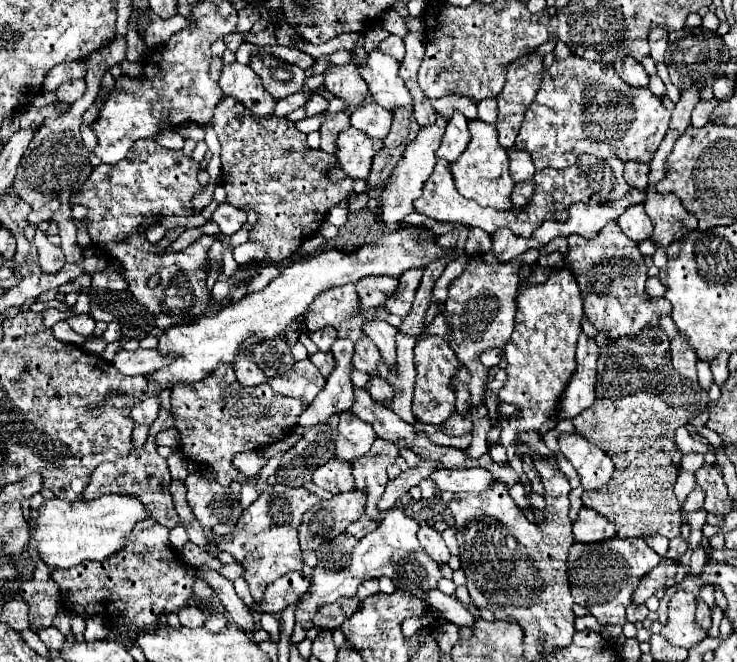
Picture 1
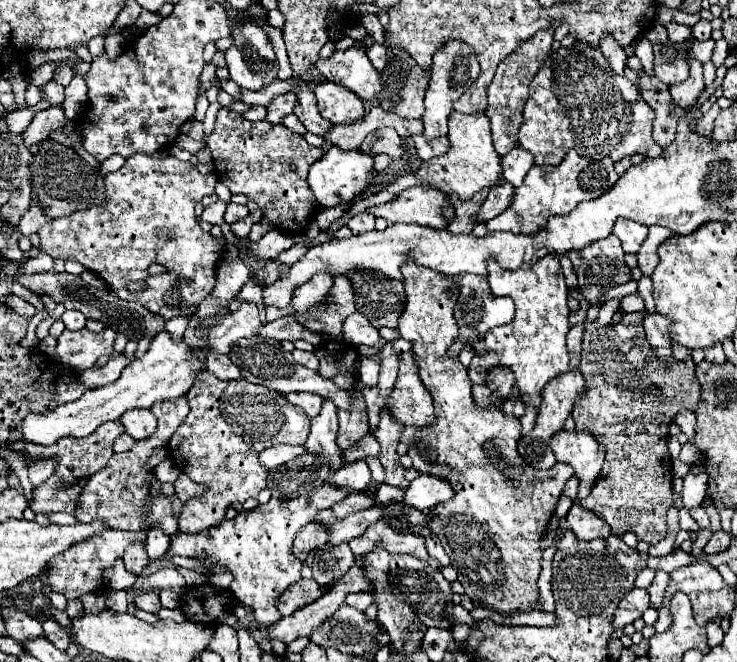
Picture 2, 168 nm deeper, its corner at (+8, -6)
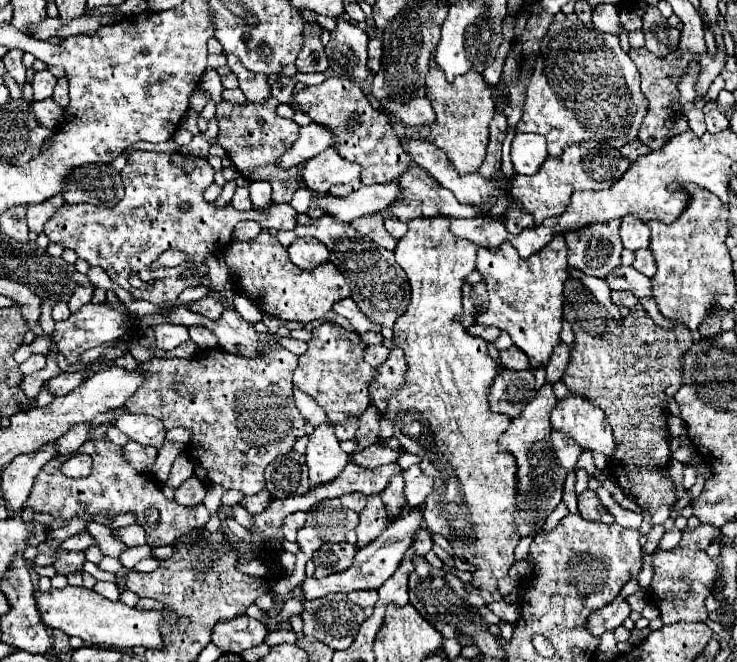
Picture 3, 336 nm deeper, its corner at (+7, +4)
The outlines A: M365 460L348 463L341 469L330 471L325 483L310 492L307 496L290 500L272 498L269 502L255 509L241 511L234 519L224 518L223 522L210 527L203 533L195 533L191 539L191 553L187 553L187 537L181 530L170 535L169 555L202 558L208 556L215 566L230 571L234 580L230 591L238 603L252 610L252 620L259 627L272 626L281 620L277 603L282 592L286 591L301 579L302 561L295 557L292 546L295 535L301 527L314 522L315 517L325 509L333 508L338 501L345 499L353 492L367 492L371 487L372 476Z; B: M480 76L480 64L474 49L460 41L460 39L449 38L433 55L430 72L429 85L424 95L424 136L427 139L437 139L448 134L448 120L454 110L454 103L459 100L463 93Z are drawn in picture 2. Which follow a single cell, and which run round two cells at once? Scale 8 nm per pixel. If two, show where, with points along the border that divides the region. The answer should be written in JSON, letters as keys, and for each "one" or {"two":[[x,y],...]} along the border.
{"A":{"two":[[326,482],[345,486],[354,491]]},"B":"one"}

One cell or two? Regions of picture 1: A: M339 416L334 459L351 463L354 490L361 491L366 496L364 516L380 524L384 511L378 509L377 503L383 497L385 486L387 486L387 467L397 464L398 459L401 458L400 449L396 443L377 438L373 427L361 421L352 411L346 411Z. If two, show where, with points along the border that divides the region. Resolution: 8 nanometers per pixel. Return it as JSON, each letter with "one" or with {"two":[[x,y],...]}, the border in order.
{"A":{"two":[[376,437],[370,448],[351,463]]}}

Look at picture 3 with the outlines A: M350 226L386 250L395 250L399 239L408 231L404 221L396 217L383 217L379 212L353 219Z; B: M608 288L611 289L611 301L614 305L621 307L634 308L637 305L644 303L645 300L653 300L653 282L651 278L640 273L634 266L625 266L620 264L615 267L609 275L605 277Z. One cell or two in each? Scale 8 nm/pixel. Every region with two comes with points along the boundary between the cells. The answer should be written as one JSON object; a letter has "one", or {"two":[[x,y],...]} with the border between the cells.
{"A":{"two":[[384,217],[383,227],[397,241]]},"B":{"two":[[611,290],[623,289],[629,291],[640,303]]}}

